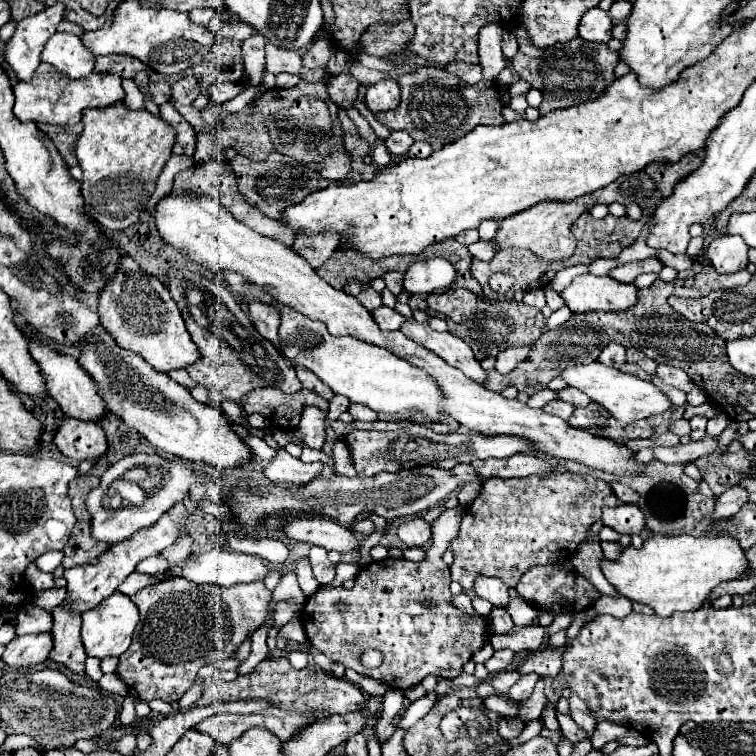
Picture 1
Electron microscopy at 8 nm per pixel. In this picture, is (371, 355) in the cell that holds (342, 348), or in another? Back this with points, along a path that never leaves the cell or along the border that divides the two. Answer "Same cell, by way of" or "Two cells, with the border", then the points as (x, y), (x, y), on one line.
Same cell, by way of (355, 357)

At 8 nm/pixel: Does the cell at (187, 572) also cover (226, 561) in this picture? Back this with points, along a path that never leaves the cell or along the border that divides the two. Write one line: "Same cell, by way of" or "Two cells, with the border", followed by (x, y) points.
Same cell, by way of (207, 567)

